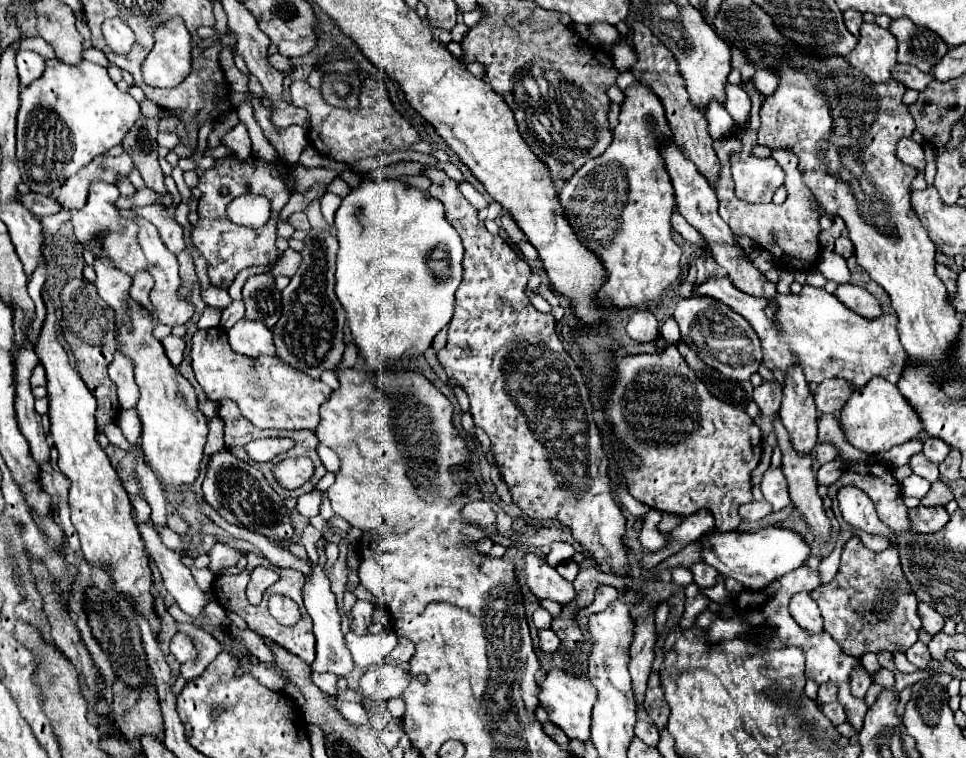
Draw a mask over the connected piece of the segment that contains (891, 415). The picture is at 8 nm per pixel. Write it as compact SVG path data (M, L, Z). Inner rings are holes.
M874 376L870 384L854 392L854 396L844 406L840 418L846 440L868 454L878 454L882 450L890 450L892 446L906 444L924 432L922 420L918 420L918 412L914 412L914 408L910 408L910 402L902 398L898 386L882 380L880 376Z

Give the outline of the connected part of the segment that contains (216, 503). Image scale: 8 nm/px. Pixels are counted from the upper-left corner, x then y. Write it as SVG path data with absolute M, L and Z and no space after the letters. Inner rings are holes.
M222 450L210 458L206 478L202 482L202 490L204 490L206 502L230 524L258 532L270 540L292 538L294 534L292 514L284 506L284 498L280 498L280 494L268 484L268 480L258 468L254 468L252 464L246 464L244 460L238 460L230 452Z

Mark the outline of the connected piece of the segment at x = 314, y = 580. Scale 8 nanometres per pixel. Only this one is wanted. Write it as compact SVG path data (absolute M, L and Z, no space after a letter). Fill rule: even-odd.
M314 568L304 584L304 606L314 620L314 636L316 636L316 660L312 662L314 672L332 672L336 676L350 676L354 670L354 660L350 650L344 644L344 634L340 632L340 614L336 608L336 596L330 590L330 582L322 568Z

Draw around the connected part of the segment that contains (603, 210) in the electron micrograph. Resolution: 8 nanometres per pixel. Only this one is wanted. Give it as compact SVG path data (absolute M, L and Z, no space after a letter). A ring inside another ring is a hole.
M642 84L628 88L624 94L626 100L620 112L620 124L614 128L614 140L610 148L606 148L602 156L596 156L594 160L588 160L582 168L578 168L558 192L560 204L568 210L566 220L570 222L580 244L586 246L606 270L606 280L598 288L598 294L604 294L608 300L612 300L618 310L658 298L668 286L672 286L680 278L682 256L678 244L672 240L670 224L670 214L674 208L674 188L656 148L658 138L668 140L672 136L664 116L664 106L658 96ZM648 116L654 116L656 120L648 122Z

